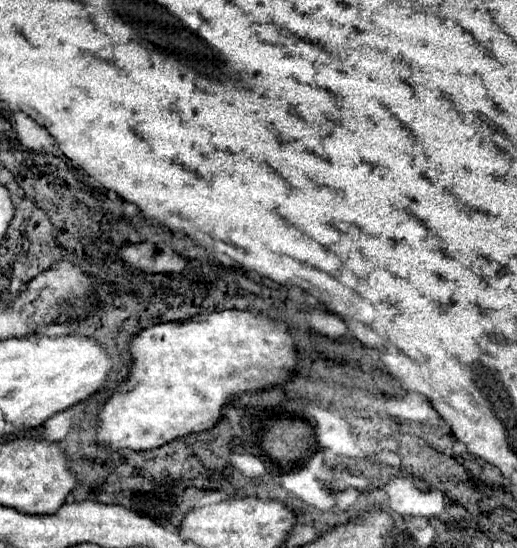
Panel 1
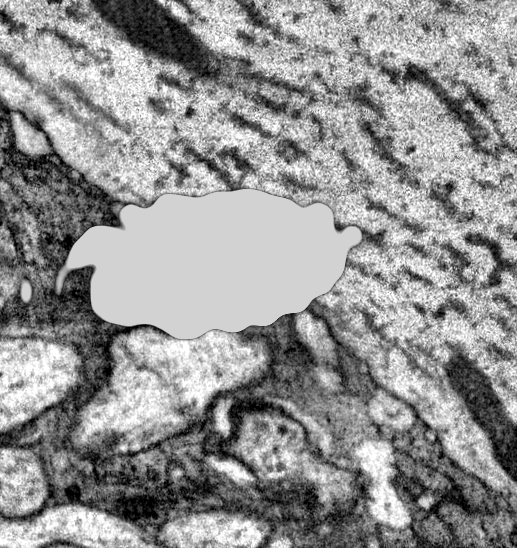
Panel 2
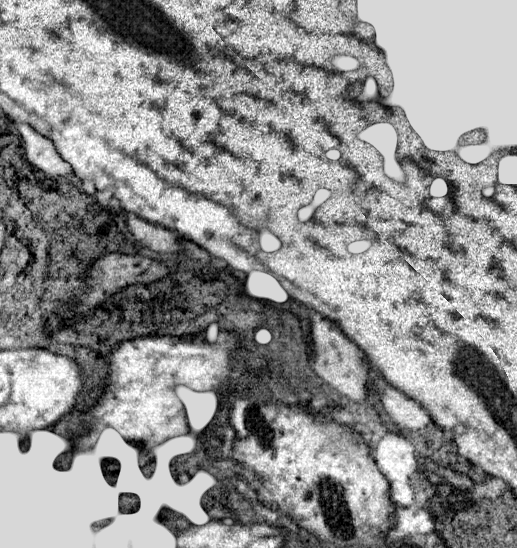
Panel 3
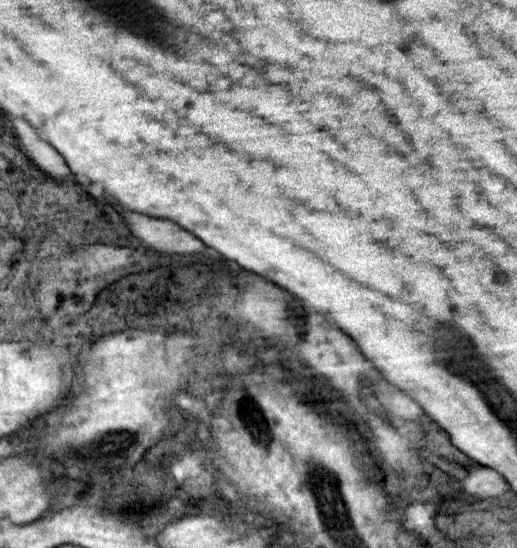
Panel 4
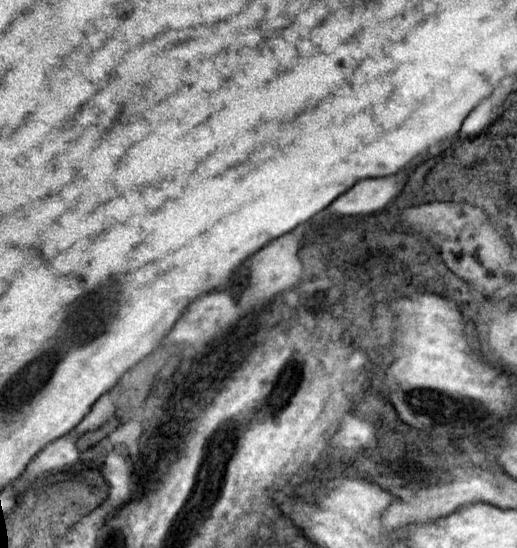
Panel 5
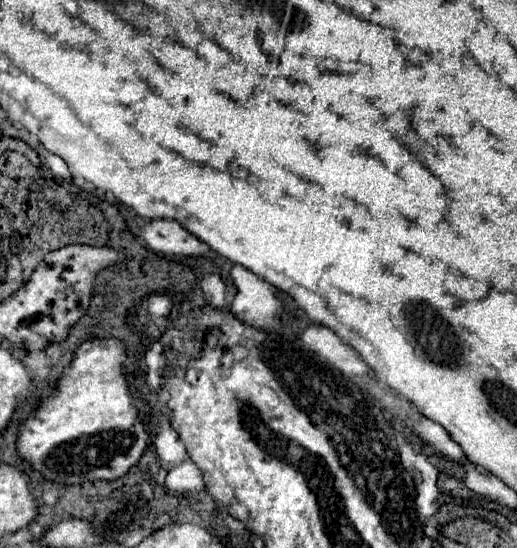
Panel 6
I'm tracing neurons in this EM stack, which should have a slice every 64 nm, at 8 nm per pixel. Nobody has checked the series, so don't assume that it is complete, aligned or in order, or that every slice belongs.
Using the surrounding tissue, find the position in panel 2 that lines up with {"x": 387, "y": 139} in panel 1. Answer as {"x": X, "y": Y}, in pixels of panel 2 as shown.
{"x": 382, "y": 147}

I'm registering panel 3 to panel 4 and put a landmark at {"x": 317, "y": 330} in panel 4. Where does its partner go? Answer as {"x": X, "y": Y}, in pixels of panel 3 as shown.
{"x": 323, "y": 339}

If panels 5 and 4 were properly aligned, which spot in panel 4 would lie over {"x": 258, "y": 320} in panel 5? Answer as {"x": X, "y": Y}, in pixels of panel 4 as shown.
{"x": 279, "y": 356}

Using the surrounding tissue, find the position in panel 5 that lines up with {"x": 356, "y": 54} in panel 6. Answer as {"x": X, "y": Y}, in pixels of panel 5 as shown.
{"x": 170, "y": 21}

